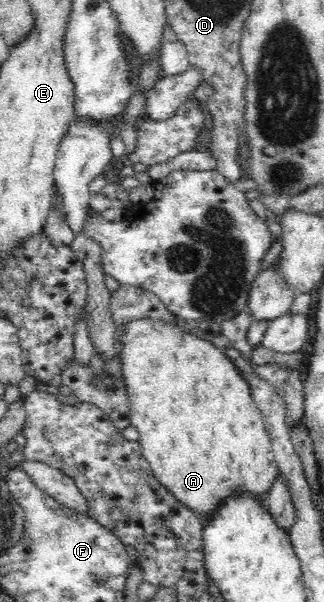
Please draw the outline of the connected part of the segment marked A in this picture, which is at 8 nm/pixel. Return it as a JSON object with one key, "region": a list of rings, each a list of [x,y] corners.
{"region":[[[150,318],[127,322],[118,342],[121,342],[118,354],[131,410],[131,426],[139,431],[138,444],[159,483],[179,502],[191,510],[199,510],[205,518],[236,491],[245,491],[266,502],[280,474],[271,438],[265,429],[263,413],[255,407],[251,387],[222,349],[195,333],[183,331],[177,323],[165,324]]]}

